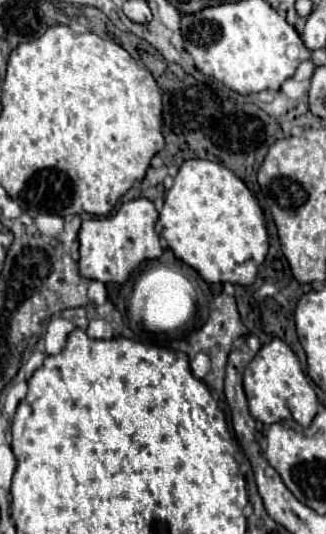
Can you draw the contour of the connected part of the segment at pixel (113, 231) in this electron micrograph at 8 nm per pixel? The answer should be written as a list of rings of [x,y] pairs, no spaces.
[[[147,198],[125,202],[115,214],[83,220],[79,230],[79,274],[89,280],[124,284],[143,260],[155,260],[163,254],[155,222],[157,210]]]

